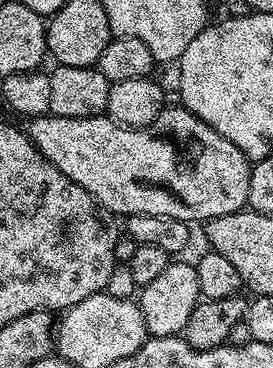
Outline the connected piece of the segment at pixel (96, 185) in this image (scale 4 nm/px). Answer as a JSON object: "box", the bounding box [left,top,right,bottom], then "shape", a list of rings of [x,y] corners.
{"box":[26,104,252,224],"shape":[[[181,104],[168,105],[153,120],[153,124],[140,130],[128,130],[126,126],[117,126],[110,118],[66,118],[51,114],[41,118],[32,118],[26,123],[27,139],[73,184],[81,184],[89,196],[93,196],[104,210],[112,215],[130,216],[148,214],[149,216],[169,216],[188,224],[206,224],[212,218],[229,216],[248,205],[249,180],[252,163],[233,144],[225,140],[221,132],[213,132],[193,112]]]}

